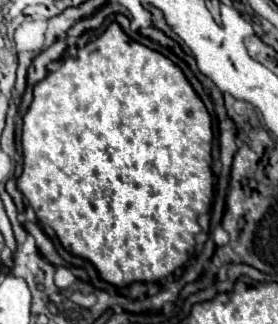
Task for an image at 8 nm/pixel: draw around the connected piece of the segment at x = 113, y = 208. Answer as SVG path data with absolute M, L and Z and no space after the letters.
M112 22L108 30L88 42L78 50L78 58L62 60L62 68L50 72L42 82L34 86L34 100L24 116L24 170L16 180L18 190L24 194L28 204L34 208L40 224L52 226L64 250L84 260L90 260L98 272L98 276L118 288L130 286L132 282L160 282L170 276L176 268L180 268L194 250L194 236L202 230L198 218L210 212L212 204L212 168L210 168L210 150L212 150L212 120L202 100L192 90L190 82L184 78L182 70L172 64L166 56L156 50L150 50L132 38L128 38L122 28Z

